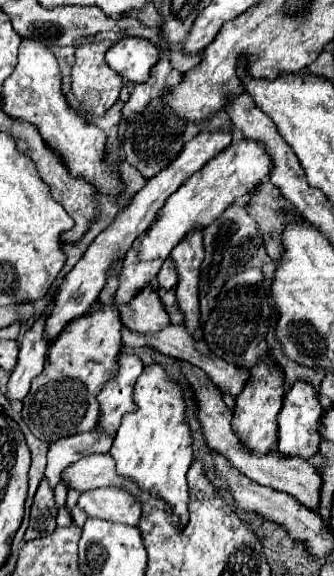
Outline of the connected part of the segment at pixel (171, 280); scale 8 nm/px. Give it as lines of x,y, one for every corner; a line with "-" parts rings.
166,259
166,261
164,261
164,265
162,265
160,273
156,275
156,279
158,279
160,289
174,289
174,287
176,287
178,275
176,275
176,271
174,271
174,267
172,267
172,259

